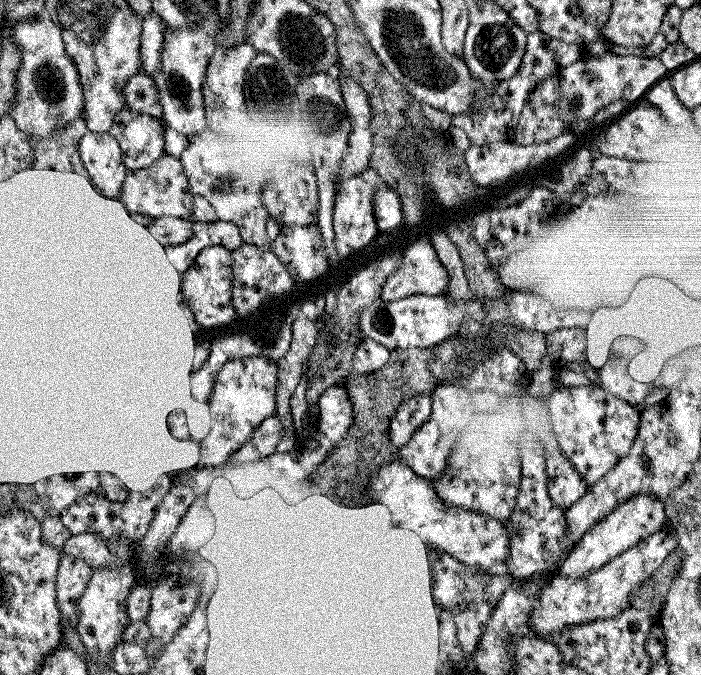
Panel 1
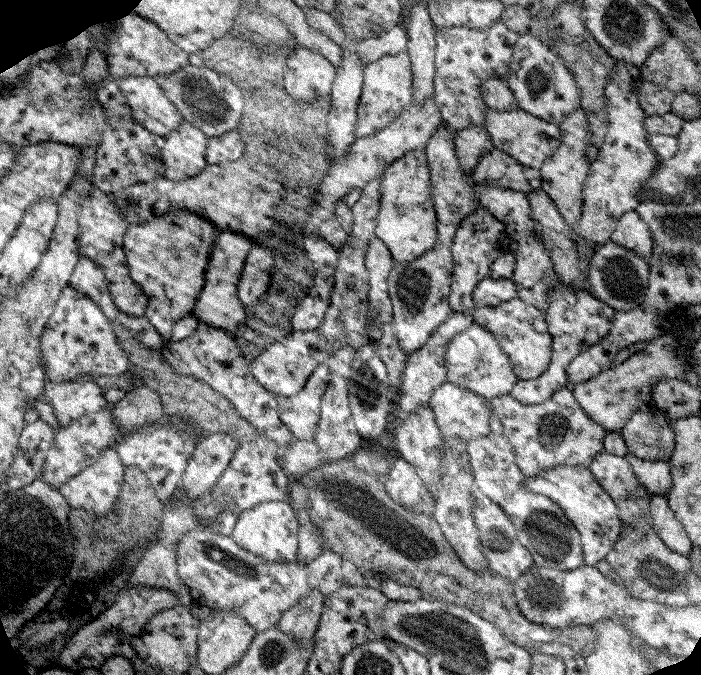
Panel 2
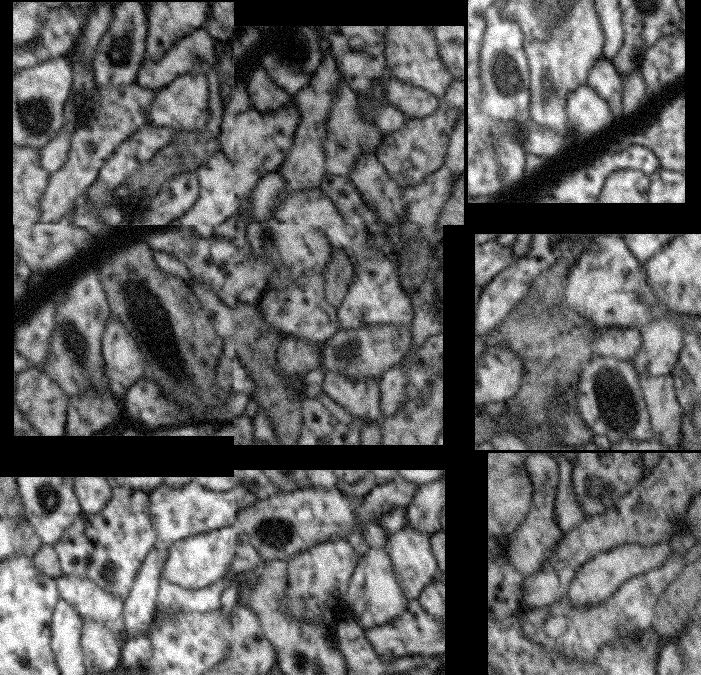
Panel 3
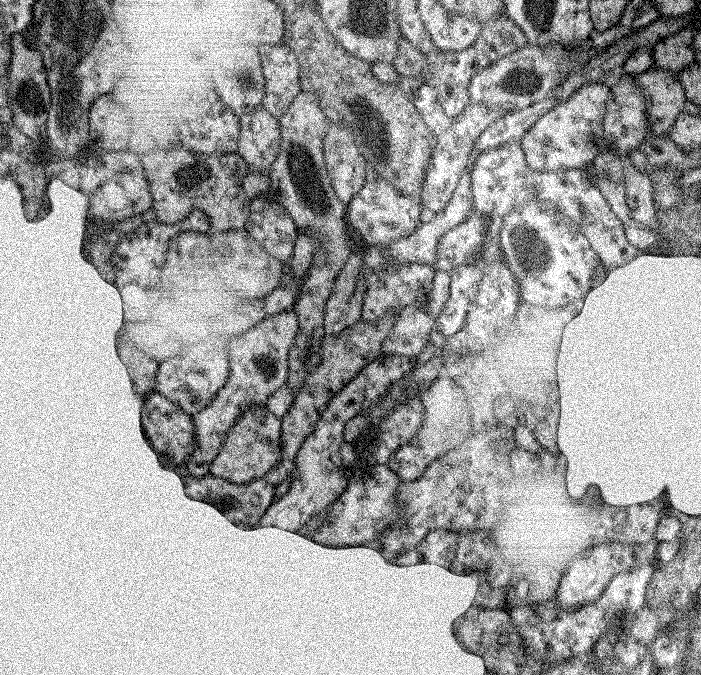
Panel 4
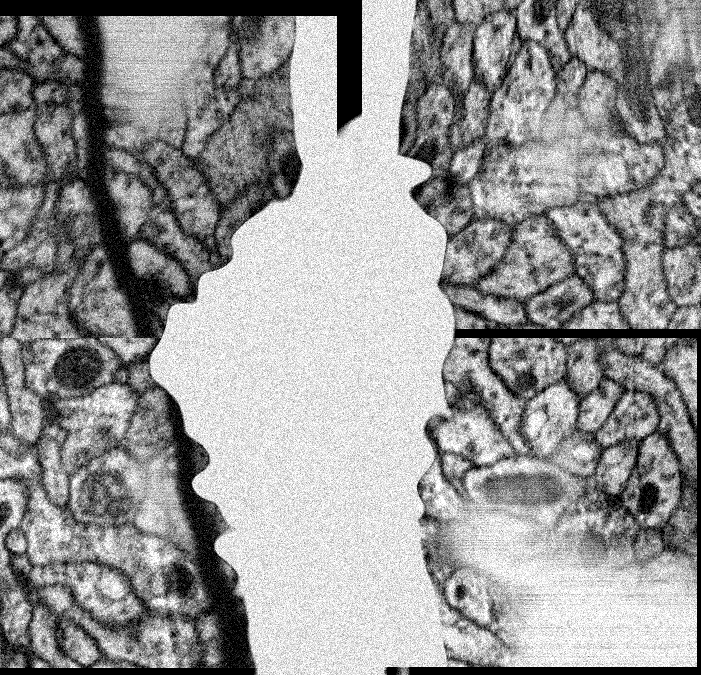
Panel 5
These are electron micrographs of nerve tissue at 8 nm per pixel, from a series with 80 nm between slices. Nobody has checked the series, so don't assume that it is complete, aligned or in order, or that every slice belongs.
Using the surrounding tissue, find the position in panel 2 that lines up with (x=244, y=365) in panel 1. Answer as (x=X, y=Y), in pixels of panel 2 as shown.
(x=416, y=253)

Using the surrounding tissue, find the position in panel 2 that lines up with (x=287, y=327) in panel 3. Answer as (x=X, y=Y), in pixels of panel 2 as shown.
(x=168, y=421)

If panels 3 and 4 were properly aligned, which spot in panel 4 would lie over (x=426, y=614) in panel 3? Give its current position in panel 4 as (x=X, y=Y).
(x=681, y=140)

